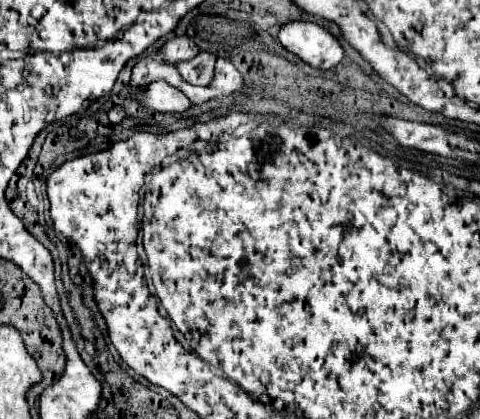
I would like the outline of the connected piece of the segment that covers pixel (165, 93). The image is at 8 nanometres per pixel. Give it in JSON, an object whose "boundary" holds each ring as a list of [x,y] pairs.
{"boundary":[[[157,80],[151,86],[147,84],[147,88],[137,92],[135,100],[147,110],[167,112],[167,114],[183,114],[191,106],[189,98],[179,88],[175,88],[163,80]]]}

